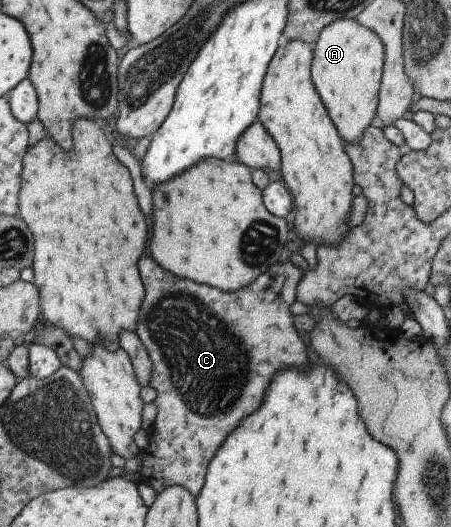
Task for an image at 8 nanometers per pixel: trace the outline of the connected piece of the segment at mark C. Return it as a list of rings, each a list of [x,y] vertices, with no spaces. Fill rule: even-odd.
[[[144,254],[138,260],[138,272],[146,294],[138,310],[134,332],[151,362],[148,386],[156,391],[153,400],[156,414],[148,427],[152,428],[152,434],[148,435],[148,448],[138,449],[138,453],[150,454],[154,462],[142,462],[140,458],[141,471],[137,474],[156,493],[166,485],[180,485],[196,496],[202,486],[206,462],[214,456],[214,450],[222,444],[222,438],[238,424],[242,414],[258,406],[266,376],[280,366],[306,366],[304,342],[296,334],[288,310],[288,305],[295,300],[296,286],[306,271],[283,257],[278,264],[262,272],[254,282],[236,292],[222,292],[212,286],[200,286],[196,282],[172,276]],[[248,376],[252,376],[252,380],[254,376],[262,376],[258,378],[258,388],[252,392],[252,396],[238,392],[238,386]]]

